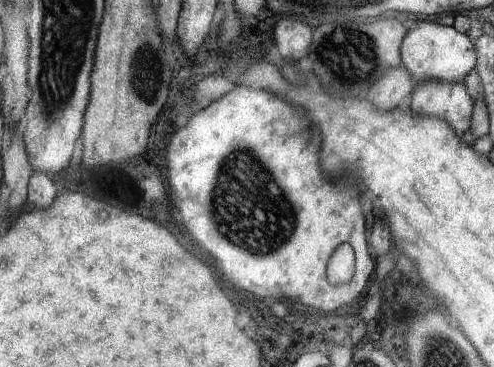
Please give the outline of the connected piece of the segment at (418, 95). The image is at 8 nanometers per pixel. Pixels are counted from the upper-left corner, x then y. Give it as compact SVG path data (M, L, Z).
M418 82L409 95L409 109L419 116L444 118L458 137L471 127L472 101L462 82Z

